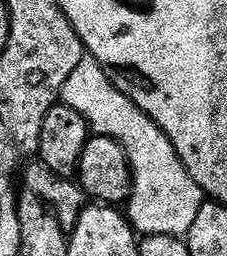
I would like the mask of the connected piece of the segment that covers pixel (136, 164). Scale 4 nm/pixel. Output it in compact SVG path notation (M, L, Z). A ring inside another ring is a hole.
M85 57L78 69L70 73L62 101L70 109L85 115L92 135L110 137L126 149L132 170L132 195L126 204L126 214L137 236L187 236L206 196L198 181L186 173L186 165L182 165L182 157L178 157L174 145L170 145L170 137L166 137L166 133L162 133L162 129L158 129L158 125L154 125L154 121L146 117L130 97L126 97L126 93L113 85L97 59Z

